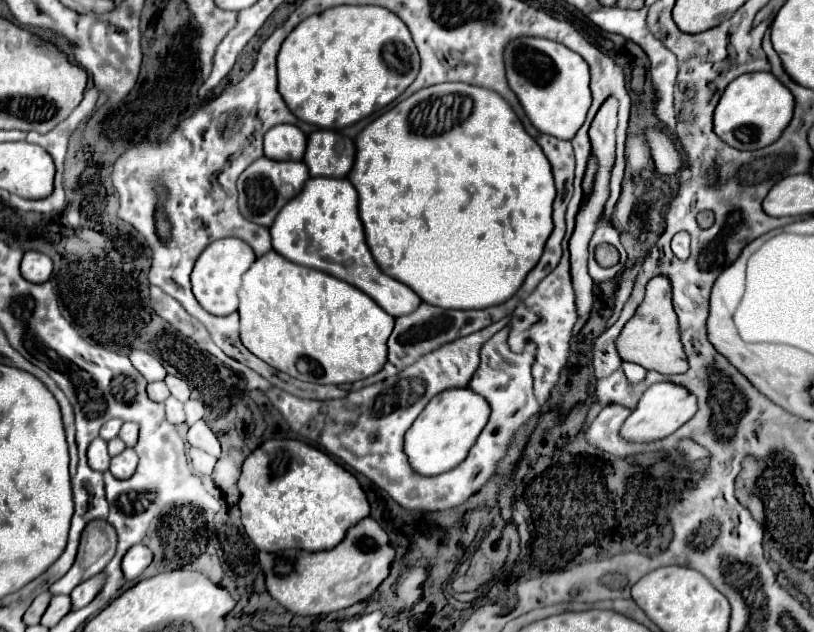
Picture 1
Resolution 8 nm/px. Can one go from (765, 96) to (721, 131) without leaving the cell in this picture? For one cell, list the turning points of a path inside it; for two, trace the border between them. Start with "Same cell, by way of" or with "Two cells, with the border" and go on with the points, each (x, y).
Same cell, by way of (743, 112)

